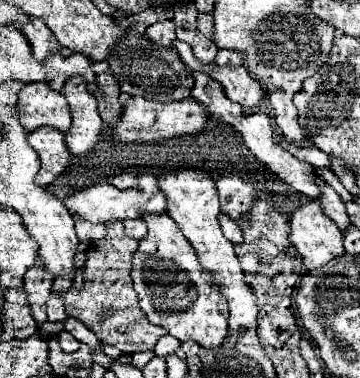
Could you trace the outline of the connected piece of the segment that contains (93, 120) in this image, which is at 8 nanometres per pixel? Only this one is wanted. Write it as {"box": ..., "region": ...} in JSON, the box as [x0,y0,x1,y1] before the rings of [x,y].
{"box":[62,78,102,156],"region":[[[70,78],[62,88],[72,114],[72,128],[66,132],[66,148],[72,156],[90,152],[102,140],[102,120],[98,116],[98,102],[86,90],[84,78]]]}

